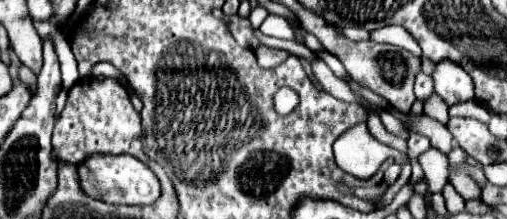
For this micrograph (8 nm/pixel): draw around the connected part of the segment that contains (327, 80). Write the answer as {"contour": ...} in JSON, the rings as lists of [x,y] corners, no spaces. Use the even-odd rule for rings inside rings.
{"contour":[[[314,60],[314,62],[312,62],[312,72],[314,72],[318,84],[320,84],[328,94],[332,94],[334,98],[344,100],[344,102],[359,103],[359,101],[356,100],[356,96],[352,94],[350,86],[348,86],[346,82],[338,80],[338,78],[332,74],[332,70],[326,66],[324,60]]]}

